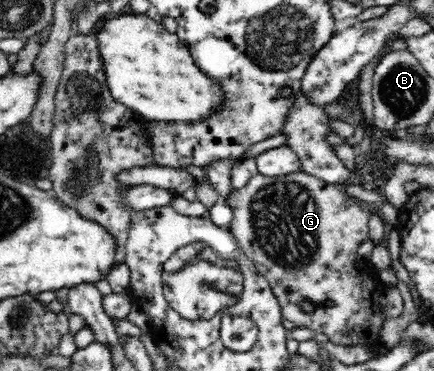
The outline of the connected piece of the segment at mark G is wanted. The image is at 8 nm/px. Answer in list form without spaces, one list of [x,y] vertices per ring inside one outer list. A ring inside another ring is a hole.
[[[295,172],[293,174],[287,174],[285,176],[269,177],[261,174],[251,178],[249,182],[238,190],[235,190],[233,194],[226,200],[226,203],[232,209],[232,221],[229,224],[229,229],[233,233],[233,236],[237,239],[239,246],[250,260],[253,260],[256,270],[259,275],[263,275],[267,279],[267,283],[271,285],[271,290],[275,299],[278,301],[279,307],[281,308],[281,314],[285,319],[293,322],[294,326],[299,328],[310,328],[315,333],[325,334],[328,340],[337,346],[353,346],[361,344],[366,346],[372,352],[379,351],[379,340],[384,322],[387,318],[381,315],[383,307],[383,297],[386,292],[385,286],[380,283],[379,277],[375,275],[373,267],[364,263],[360,260],[359,254],[357,254],[357,248],[363,240],[369,238],[369,216],[374,212],[377,212],[377,208],[373,209],[373,203],[357,203],[353,201],[346,193],[346,187],[342,184],[329,184],[319,178],[306,174],[305,172]],[[304,299],[309,299],[313,303],[317,303],[317,310],[315,310],[312,316],[305,316],[301,309],[301,302]]]

